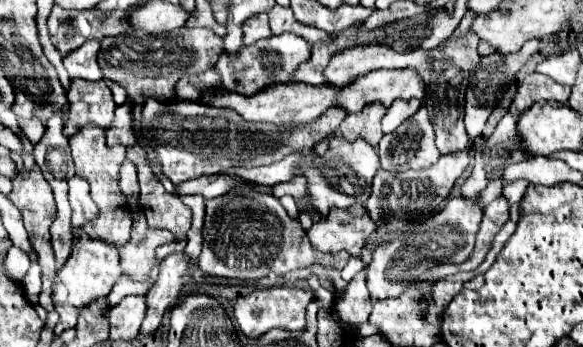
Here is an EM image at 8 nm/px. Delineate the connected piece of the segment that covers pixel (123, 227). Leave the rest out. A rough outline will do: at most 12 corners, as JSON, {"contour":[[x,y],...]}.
{"contour":[[99,125],[69,139],[75,171],[99,207],[83,226],[118,249],[130,240],[129,205],[117,185],[123,145]]}

